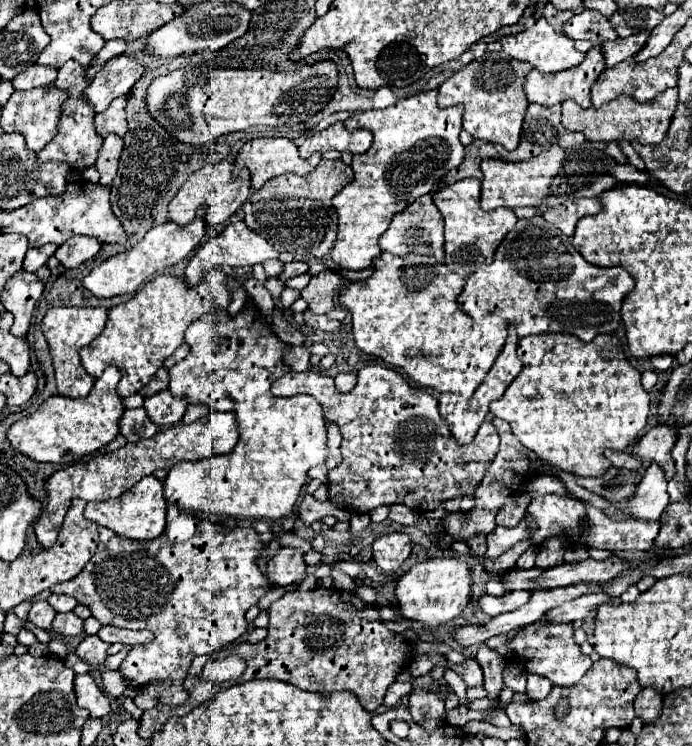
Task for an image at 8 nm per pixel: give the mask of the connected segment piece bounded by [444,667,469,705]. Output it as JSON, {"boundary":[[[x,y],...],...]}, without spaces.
{"boundary":[[[444,667],[444,680],[452,691],[457,695],[459,704],[466,705],[468,698],[466,697],[467,685],[464,680],[458,676],[453,670]]]}

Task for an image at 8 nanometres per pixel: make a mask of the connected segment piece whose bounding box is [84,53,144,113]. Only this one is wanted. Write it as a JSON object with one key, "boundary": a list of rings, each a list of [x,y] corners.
{"boundary":[[[118,55],[110,59],[86,87],[84,95],[94,105],[96,113],[102,113],[116,97],[128,95],[132,85],[142,77],[144,65],[130,55]]]}

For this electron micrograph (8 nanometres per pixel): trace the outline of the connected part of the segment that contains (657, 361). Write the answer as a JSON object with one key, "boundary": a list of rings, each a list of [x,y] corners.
{"boundary":[[[656,355],[650,357],[650,361],[653,367],[659,371],[667,371],[672,367],[674,362],[674,357],[671,355]]]}

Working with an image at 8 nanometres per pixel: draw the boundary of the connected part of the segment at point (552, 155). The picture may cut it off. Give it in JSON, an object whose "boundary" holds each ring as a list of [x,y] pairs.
{"boundary":[[[550,147],[548,151],[540,153],[538,157],[518,161],[518,163],[508,163],[508,161],[500,161],[500,159],[484,159],[482,161],[484,179],[482,179],[480,207],[484,211],[492,211],[498,207],[508,207],[508,209],[540,207],[542,201],[552,193],[550,183],[560,173],[562,161],[564,161],[562,147]]]}

